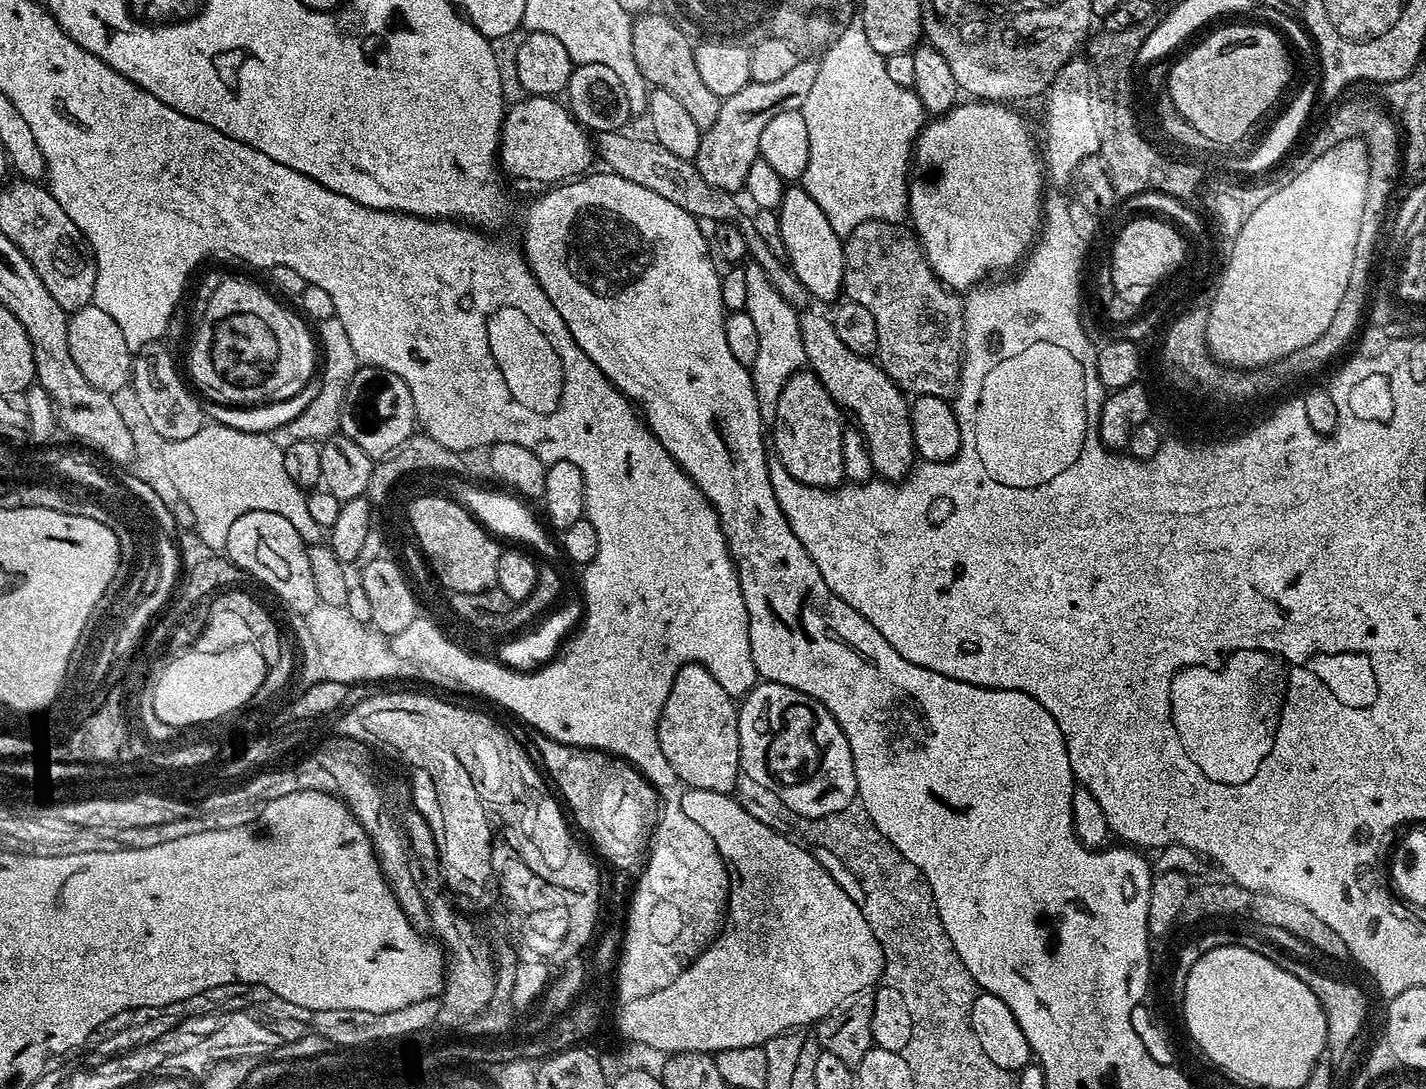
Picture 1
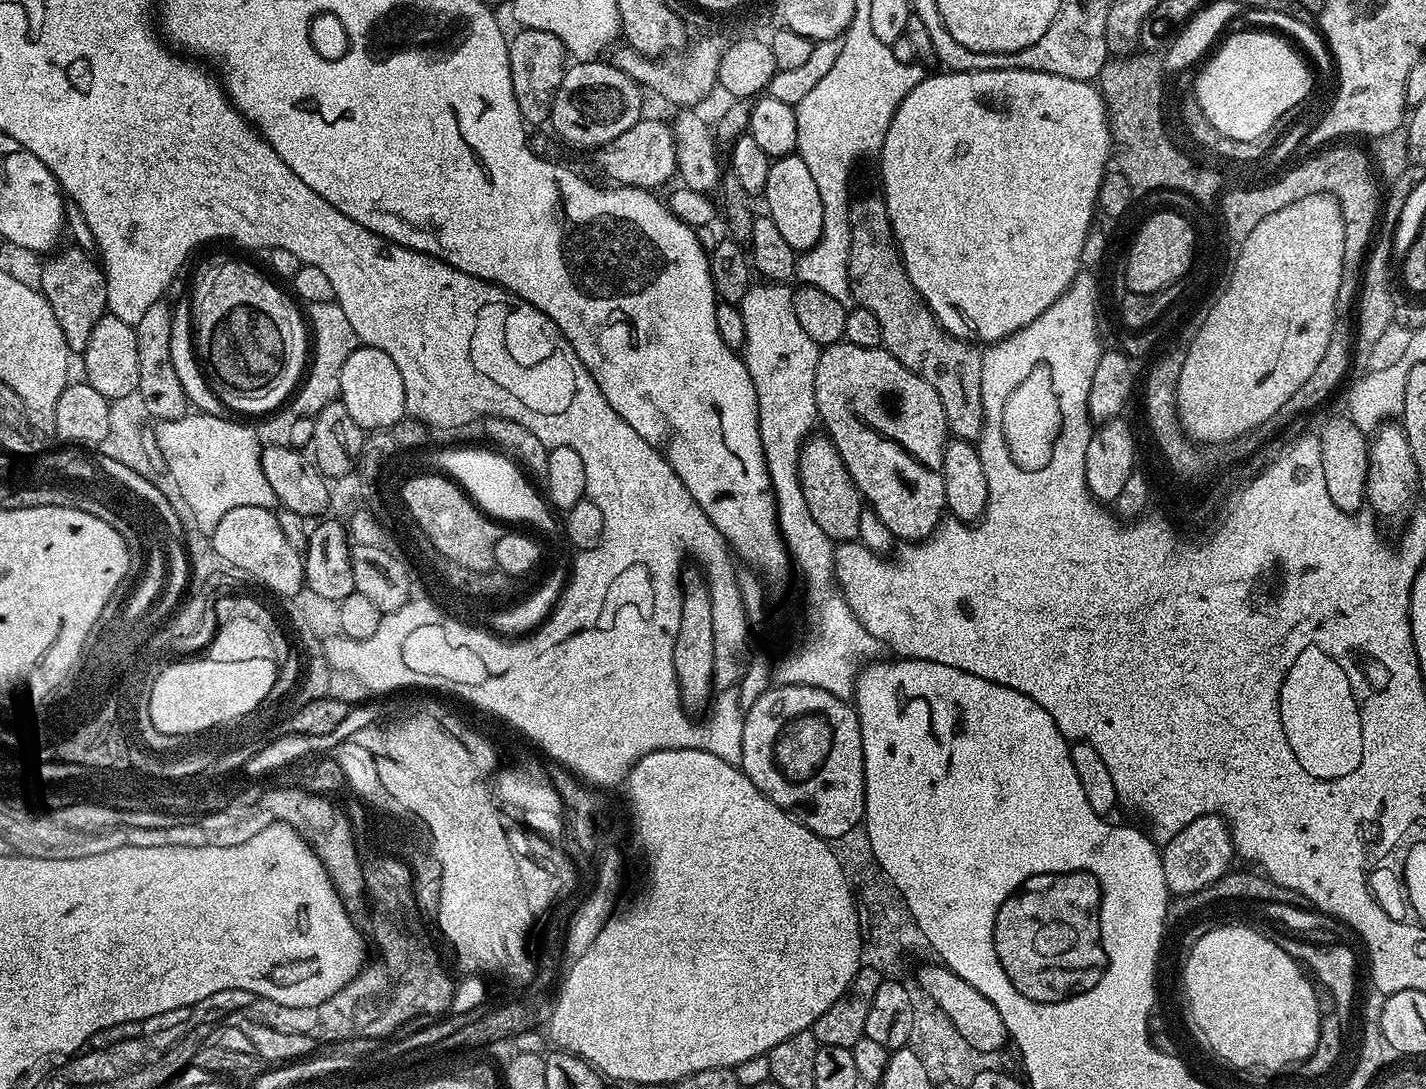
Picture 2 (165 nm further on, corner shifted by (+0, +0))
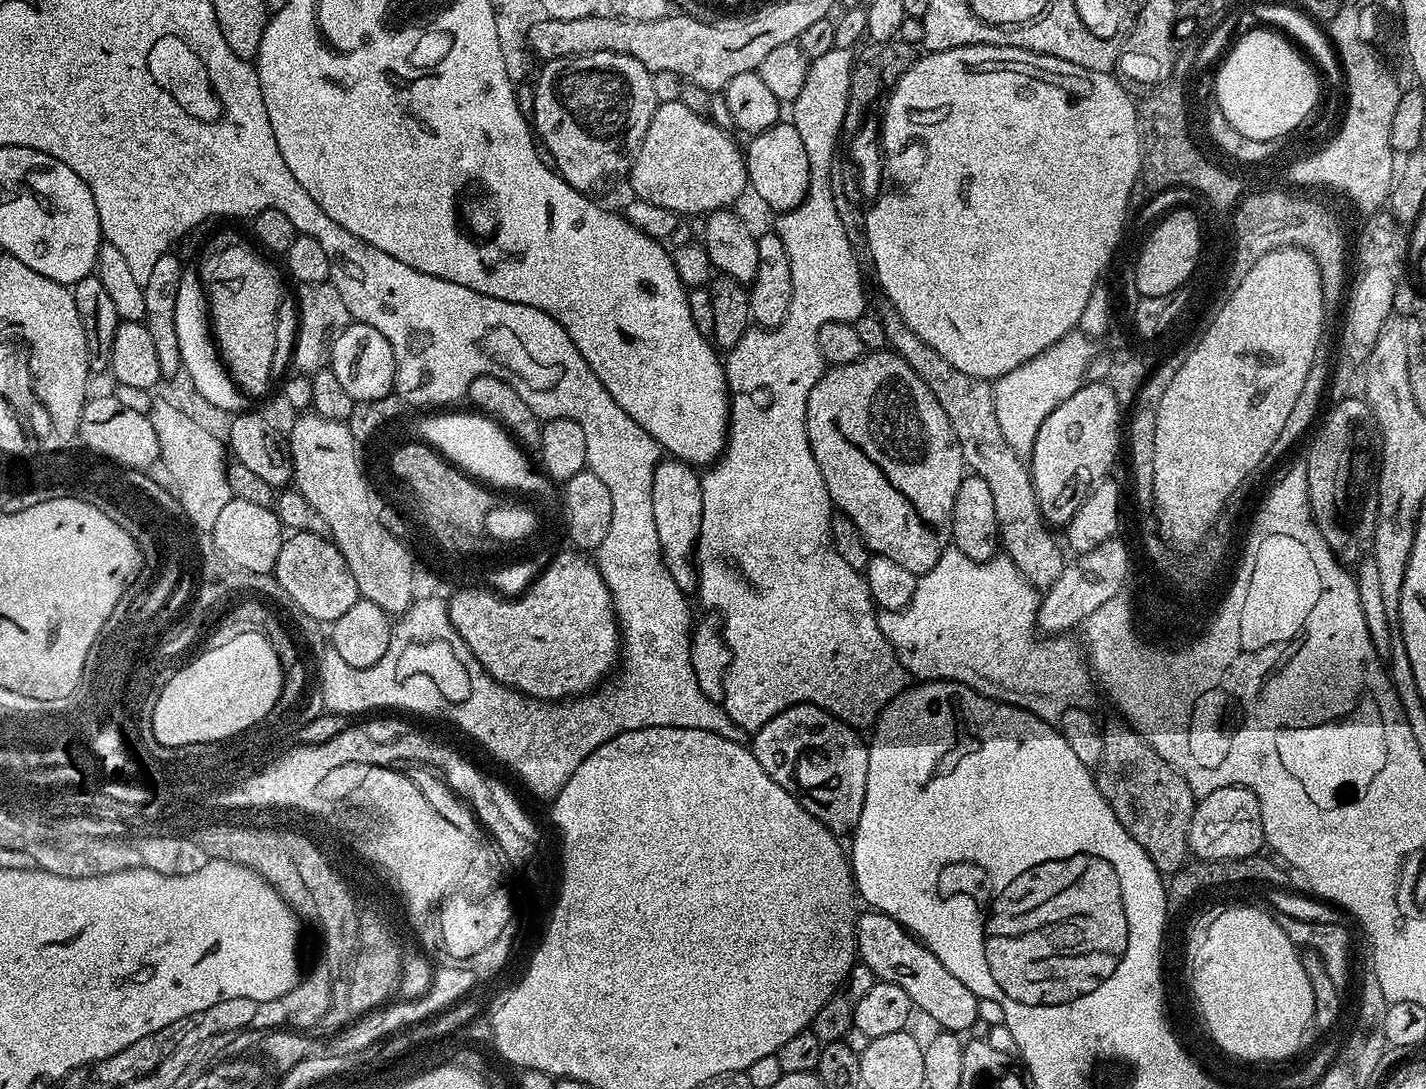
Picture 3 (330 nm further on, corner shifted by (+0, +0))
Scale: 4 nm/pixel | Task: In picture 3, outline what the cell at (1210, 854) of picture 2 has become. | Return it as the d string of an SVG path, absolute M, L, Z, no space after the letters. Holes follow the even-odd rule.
M1226 786L1197 799L1188 835L1189 853L1197 861L1237 860L1257 855L1264 847L1262 810L1251 790Z

